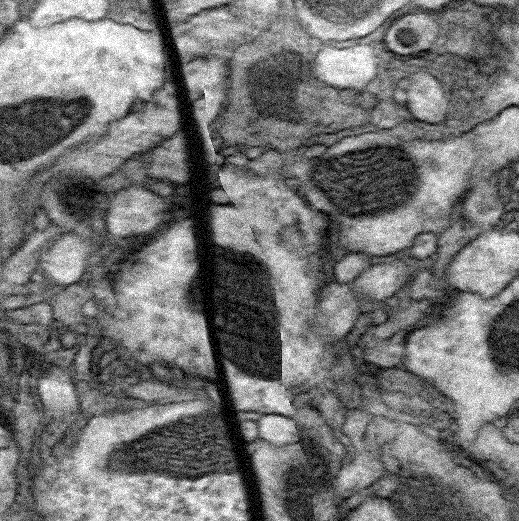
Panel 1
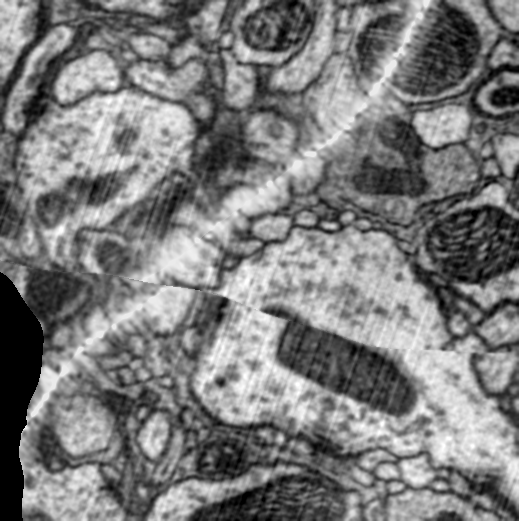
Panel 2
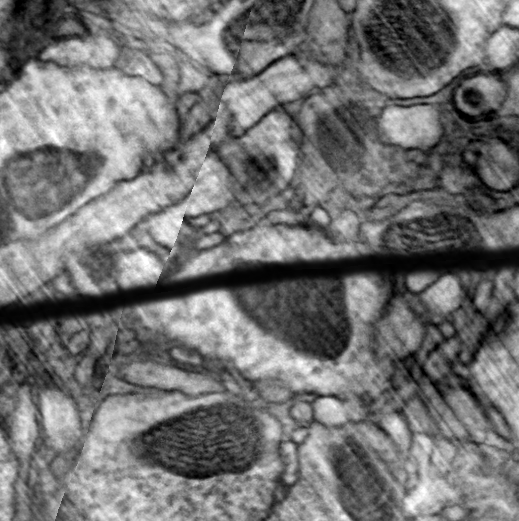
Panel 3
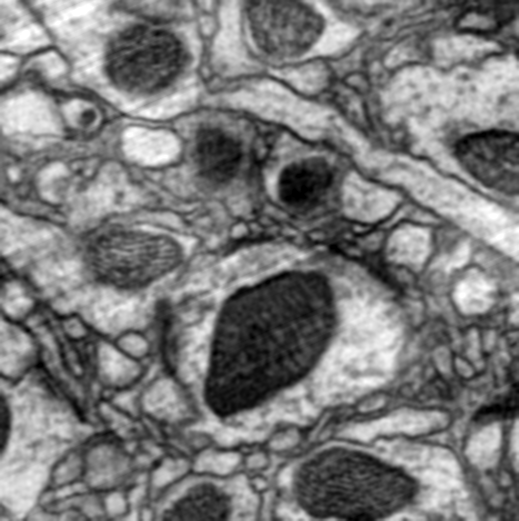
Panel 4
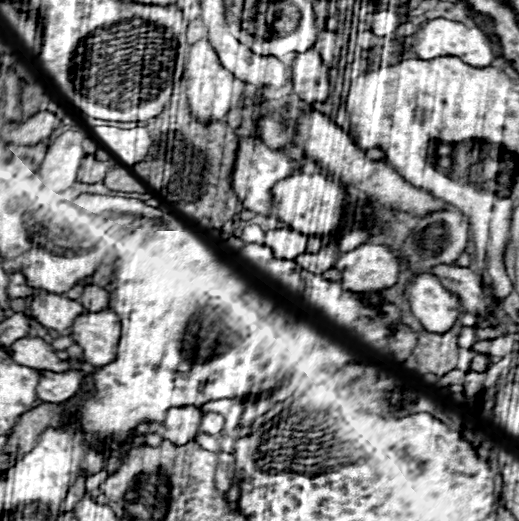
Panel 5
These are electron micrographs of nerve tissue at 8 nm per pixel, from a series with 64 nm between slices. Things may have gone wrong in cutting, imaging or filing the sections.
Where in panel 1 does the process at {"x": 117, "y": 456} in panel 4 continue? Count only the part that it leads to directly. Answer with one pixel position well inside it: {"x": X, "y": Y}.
{"x": 401, "y": 390}

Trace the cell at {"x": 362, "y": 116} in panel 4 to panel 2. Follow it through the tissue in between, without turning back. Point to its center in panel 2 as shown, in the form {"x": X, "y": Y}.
{"x": 241, "y": 85}

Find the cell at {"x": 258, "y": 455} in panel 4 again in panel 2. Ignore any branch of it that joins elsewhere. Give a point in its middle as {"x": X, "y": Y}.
{"x": 388, "y": 472}

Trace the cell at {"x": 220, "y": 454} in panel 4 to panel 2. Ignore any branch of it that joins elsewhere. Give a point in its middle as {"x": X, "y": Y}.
{"x": 416, "y": 472}

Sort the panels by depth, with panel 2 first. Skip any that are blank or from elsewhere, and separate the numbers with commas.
2, 5, 1, 3, 4

